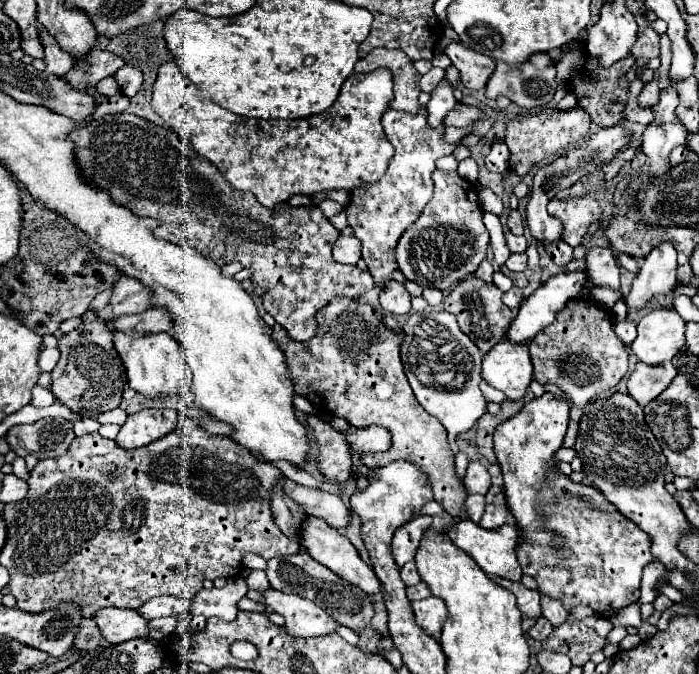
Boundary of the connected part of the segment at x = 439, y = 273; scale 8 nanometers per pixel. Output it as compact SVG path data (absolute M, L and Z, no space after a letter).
M455 171L433 173L435 193L425 205L421 217L405 231L397 245L397 263L401 273L421 287L449 289L463 277L477 271L487 255L489 233L483 225L483 211L477 201L475 185L461 179Z

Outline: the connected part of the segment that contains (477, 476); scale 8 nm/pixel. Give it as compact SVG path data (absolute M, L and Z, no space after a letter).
M471 461L469 467L467 467L467 475L465 475L465 487L467 487L467 493L481 493L485 495L487 489L491 487L491 475L487 471L487 467L479 461Z

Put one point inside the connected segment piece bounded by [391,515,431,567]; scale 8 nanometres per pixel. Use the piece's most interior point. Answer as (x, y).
(405, 543)

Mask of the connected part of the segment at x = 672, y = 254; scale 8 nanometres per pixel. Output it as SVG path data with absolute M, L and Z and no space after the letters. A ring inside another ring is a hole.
M661 243L643 259L641 271L635 277L629 295L623 299L627 309L639 311L653 295L671 293L673 287L677 285L675 271L677 271L677 251L673 249L671 243Z

